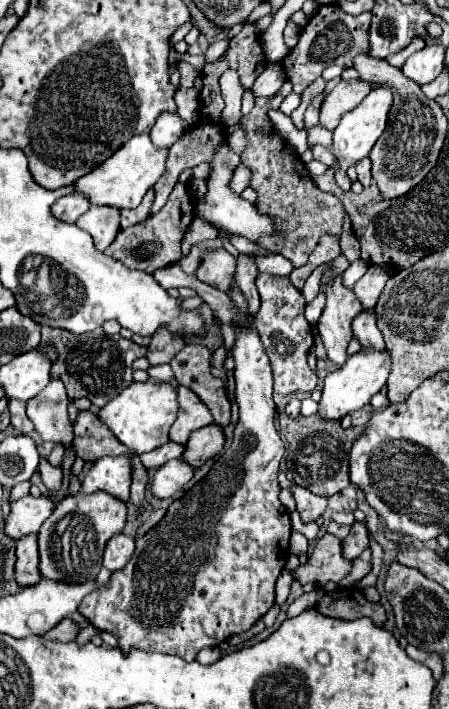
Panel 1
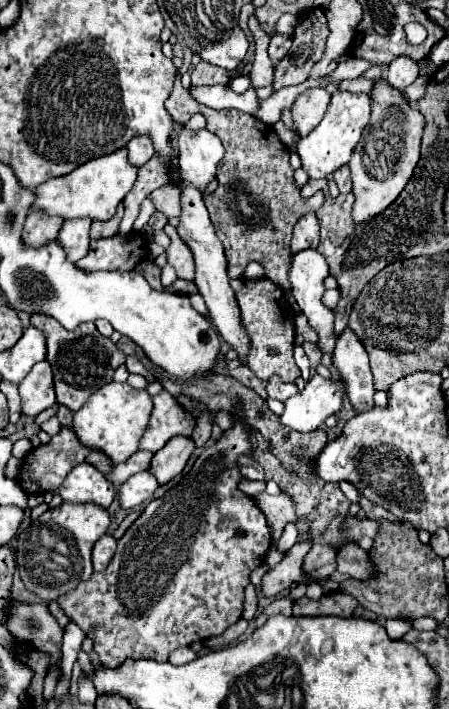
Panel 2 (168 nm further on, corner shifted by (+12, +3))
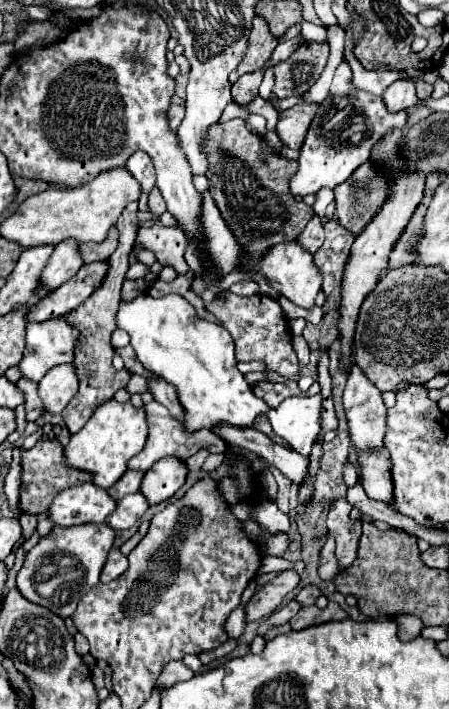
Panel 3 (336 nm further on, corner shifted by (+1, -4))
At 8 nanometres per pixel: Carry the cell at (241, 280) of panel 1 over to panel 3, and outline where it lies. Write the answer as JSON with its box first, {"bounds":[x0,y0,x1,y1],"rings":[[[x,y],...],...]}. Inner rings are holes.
{"bounds":[205,119,315,265],"rings":[[[231,119],[225,123],[215,123],[211,129],[207,129],[207,161],[209,169],[205,177],[209,179],[209,193],[215,199],[223,219],[235,233],[241,247],[247,251],[247,259],[253,265],[259,261],[259,257],[275,243],[281,241],[293,241],[299,237],[299,233],[305,229],[309,219],[315,215],[315,211],[305,205],[303,201],[297,201],[289,191],[289,179],[297,171],[297,161],[287,161],[281,155],[271,155],[267,163],[259,161],[259,147],[261,137],[247,131],[243,119]]]}

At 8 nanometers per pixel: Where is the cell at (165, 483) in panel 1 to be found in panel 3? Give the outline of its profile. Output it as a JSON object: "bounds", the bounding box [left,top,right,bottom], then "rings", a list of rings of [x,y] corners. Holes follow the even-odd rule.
{"bounds":[107,493,147,531],"rings":[[[133,493],[131,497],[123,497],[117,501],[117,507],[115,511],[107,517],[107,525],[113,529],[113,531],[125,531],[125,529],[131,529],[139,517],[147,511],[147,501],[143,501],[145,497],[141,493]]]}

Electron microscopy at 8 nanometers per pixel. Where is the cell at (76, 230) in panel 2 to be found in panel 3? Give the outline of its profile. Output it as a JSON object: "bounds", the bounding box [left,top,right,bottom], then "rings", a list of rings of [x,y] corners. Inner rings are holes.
{"bounds":[39,241,83,289],"rings":[[[61,241],[59,245],[55,245],[41,277],[39,277],[39,285],[43,285],[43,289],[57,289],[59,285],[63,285],[71,275],[75,275],[77,269],[81,269],[83,259],[77,251],[77,243],[75,241]]]}

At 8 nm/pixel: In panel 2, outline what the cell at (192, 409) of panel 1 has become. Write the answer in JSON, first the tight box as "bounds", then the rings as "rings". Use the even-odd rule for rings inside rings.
{"bounds":[140,390,194,452],"rings":[[[162,390],[154,400],[154,410],[146,434],[140,440],[140,450],[156,452],[166,446],[172,436],[190,436],[194,430],[194,418],[180,410],[180,402],[168,390]]]}

